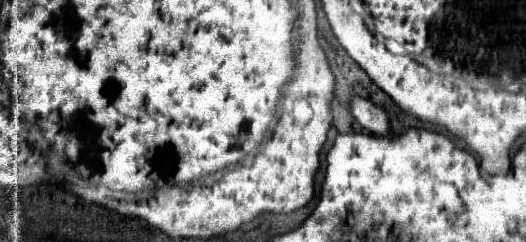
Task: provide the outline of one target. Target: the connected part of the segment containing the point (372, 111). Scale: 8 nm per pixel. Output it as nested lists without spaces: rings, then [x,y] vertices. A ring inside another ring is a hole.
[[[355,97],[351,103],[351,111],[353,111],[353,117],[359,121],[359,125],[365,127],[367,131],[371,131],[373,135],[389,135],[391,133],[389,115],[383,107],[375,105],[363,97]]]

